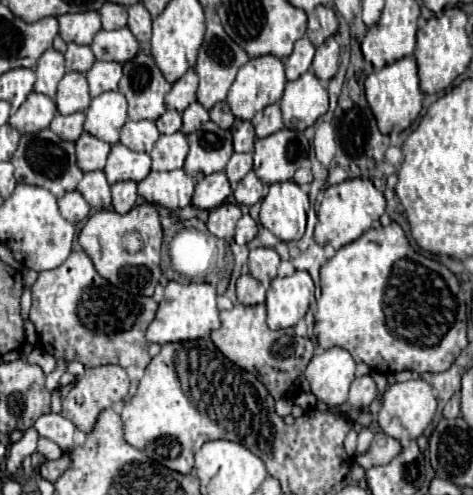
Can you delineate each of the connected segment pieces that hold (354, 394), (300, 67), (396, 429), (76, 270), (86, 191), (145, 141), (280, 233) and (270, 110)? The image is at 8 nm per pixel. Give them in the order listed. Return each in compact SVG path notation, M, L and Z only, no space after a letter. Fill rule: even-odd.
M362 376L356 378L350 386L350 396L348 396L348 404L352 408L366 408L372 404L372 400L376 398L376 384L372 380L372 376Z
M304 36L304 38L300 38L300 40L294 44L292 54L284 60L286 78L288 78L288 80L296 80L296 78L300 78L304 72L308 72L308 70L310 70L310 64L312 64L312 58L314 58L314 46L312 46L312 42Z
M414 378L408 382L398 382L398 384L388 386L388 390L384 392L384 404L378 412L378 424L384 430L384 434L406 444L410 440L416 440L418 436L422 436L426 426L432 422L436 408L438 408L438 400L434 396L432 386L426 380Z
M72 252L56 270L40 272L32 286L30 322L36 326L42 350L68 362L78 360L88 368L102 364L146 368L150 356L144 332L154 314L154 298L132 296L114 288L94 270L86 252Z
M86 172L84 178L78 182L78 192L84 196L84 200L96 208L110 208L110 186L106 182L106 176L98 172Z
M130 120L122 126L122 134L120 134L120 142L124 146L128 146L130 150L136 152L150 152L152 146L156 144L160 132L156 128L154 122L150 120Z
M276 182L262 200L260 222L284 242L300 240L306 230L306 208L308 194L304 200L304 190L296 182Z
M278 104L266 106L262 112L258 112L258 114L252 118L252 124L254 124L254 128L256 128L256 136L258 136L258 138L270 136L270 134L282 130L284 124L282 124L282 114L280 114Z

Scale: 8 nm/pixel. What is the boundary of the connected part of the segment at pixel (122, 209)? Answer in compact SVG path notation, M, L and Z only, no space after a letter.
M116 182L112 184L112 206L118 214L126 214L136 204L136 182Z

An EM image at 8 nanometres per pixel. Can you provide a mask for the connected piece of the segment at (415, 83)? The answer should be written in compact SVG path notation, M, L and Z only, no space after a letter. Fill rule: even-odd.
M412 56L400 58L394 64L384 66L380 72L372 72L364 82L364 92L368 106L378 122L378 130L382 134L402 132L410 128L410 124L418 118L422 110L424 94L419 88L419 78L416 74L416 60Z

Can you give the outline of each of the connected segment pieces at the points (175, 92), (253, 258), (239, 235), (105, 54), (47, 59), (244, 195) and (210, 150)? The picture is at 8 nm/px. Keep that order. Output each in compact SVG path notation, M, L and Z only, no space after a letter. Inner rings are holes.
M190 68L180 80L172 84L172 90L166 94L166 108L184 112L196 100L196 90L198 90L198 76L194 68Z
M252 248L248 258L250 274L264 286L268 286L276 278L276 270L280 264L280 256L274 248Z
M244 214L236 224L234 240L236 240L236 244L248 244L248 242L252 242L256 238L256 232L258 232L256 222L250 218L250 214Z
M128 28L120 30L100 30L90 44L96 60L112 60L112 62L128 62L138 52L138 40Z
M54 48L46 50L38 60L34 92L40 92L40 94L46 94L46 96L54 98L56 96L56 86L62 80L64 74L66 74L64 56L60 52L56 52Z
M248 172L234 190L236 204L240 206L252 206L262 198L262 182L256 178L254 172Z
M204 122L188 136L188 142L190 152L184 162L184 172L194 180L224 170L234 154L230 132L218 128L214 122Z

